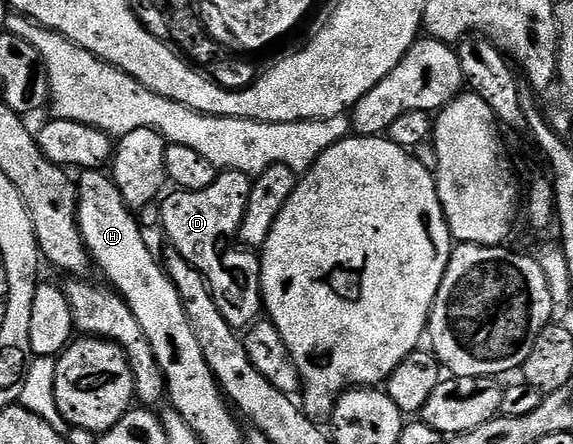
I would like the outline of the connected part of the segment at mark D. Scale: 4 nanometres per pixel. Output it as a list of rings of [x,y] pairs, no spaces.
[[[223,171],[212,185],[201,191],[171,191],[161,201],[161,229],[175,244],[174,252],[180,253],[206,279],[213,299],[221,307],[221,315],[236,331],[254,325],[263,309],[259,257],[246,247],[227,242],[238,238],[252,184],[248,174]]]

